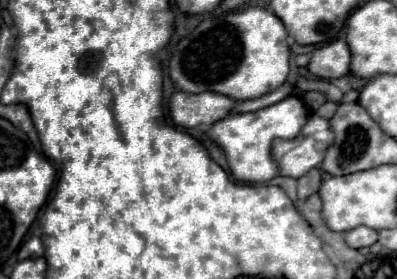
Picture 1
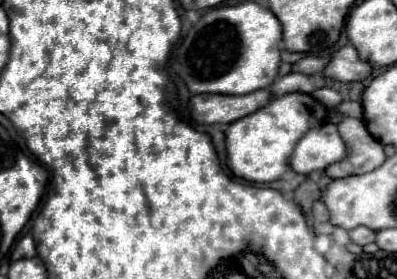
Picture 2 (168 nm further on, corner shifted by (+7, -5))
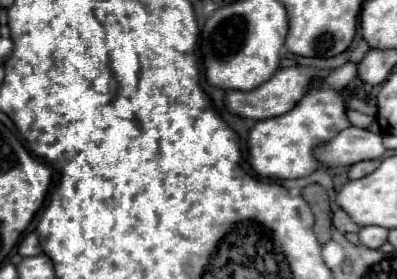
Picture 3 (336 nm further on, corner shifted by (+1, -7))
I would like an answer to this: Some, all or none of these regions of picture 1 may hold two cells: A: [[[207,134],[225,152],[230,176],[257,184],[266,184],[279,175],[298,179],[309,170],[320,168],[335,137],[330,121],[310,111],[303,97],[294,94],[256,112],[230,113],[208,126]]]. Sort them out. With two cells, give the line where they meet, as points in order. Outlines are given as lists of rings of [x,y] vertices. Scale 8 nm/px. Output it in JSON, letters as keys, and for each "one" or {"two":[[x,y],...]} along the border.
{"A":{"two":[[312,112],[297,135],[272,141],[271,155],[278,165],[279,174]]}}

